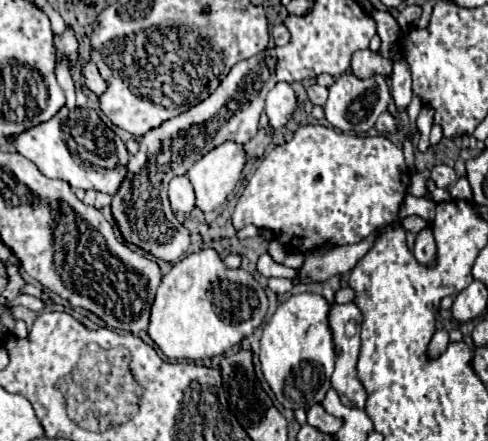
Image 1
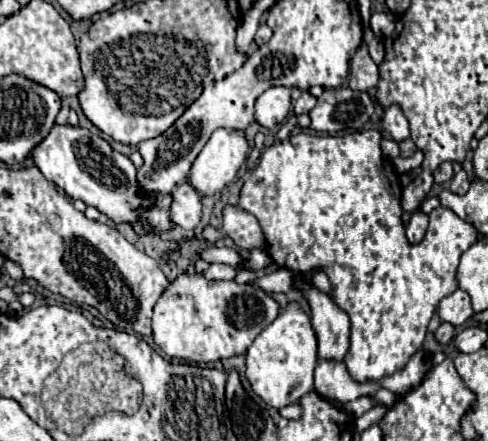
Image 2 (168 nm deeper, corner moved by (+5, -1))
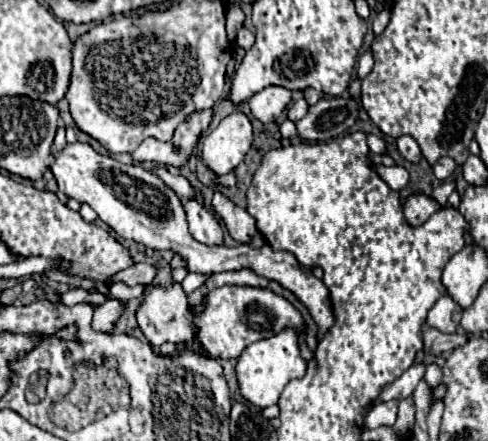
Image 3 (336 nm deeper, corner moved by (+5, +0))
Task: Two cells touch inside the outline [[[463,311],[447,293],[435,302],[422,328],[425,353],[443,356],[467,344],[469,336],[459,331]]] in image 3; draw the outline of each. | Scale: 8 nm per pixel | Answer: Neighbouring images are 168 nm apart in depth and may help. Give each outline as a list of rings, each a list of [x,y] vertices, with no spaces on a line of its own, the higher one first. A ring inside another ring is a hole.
[[[445,293],[429,310],[426,325],[443,333],[459,331],[463,311],[464,308],[460,308],[459,304]]]
[[[423,325],[422,340],[422,349],[425,353],[443,356],[452,353],[455,348],[467,344],[469,336],[461,331],[443,333],[439,332],[436,328],[430,328],[428,325]]]

